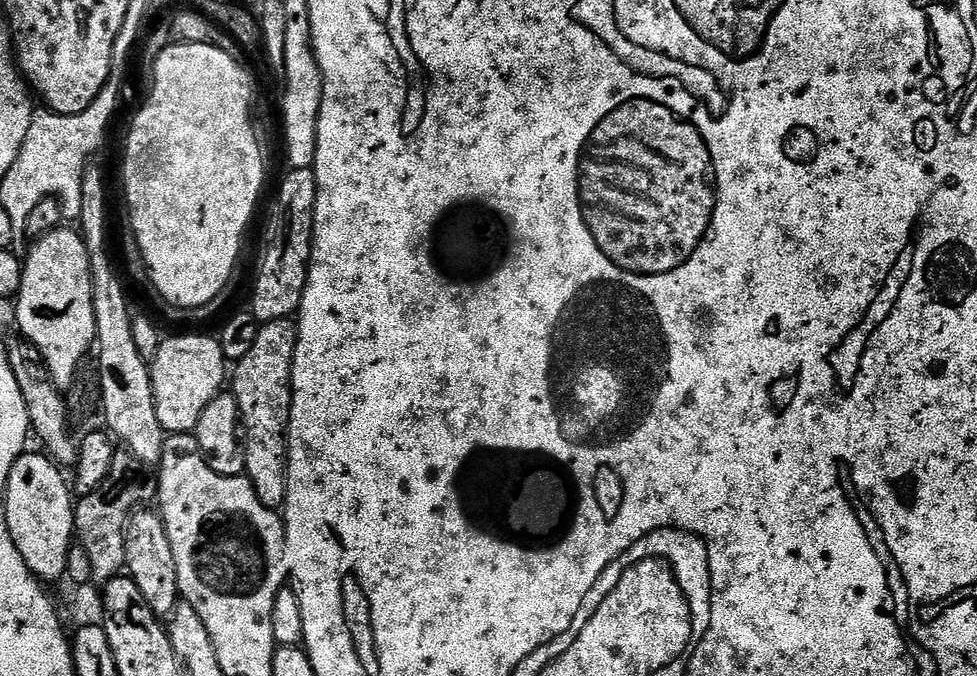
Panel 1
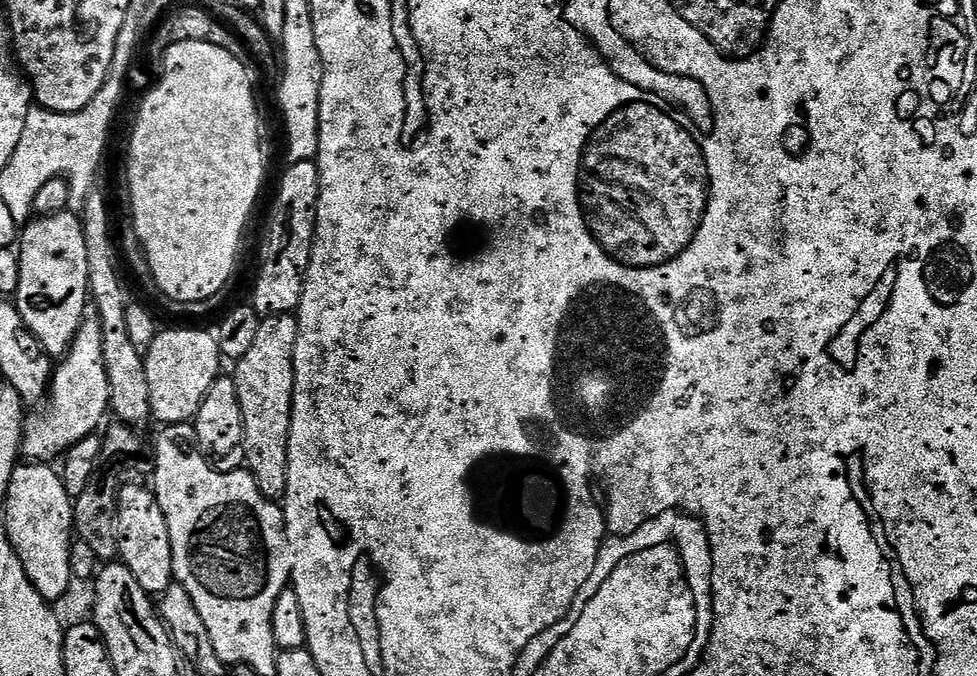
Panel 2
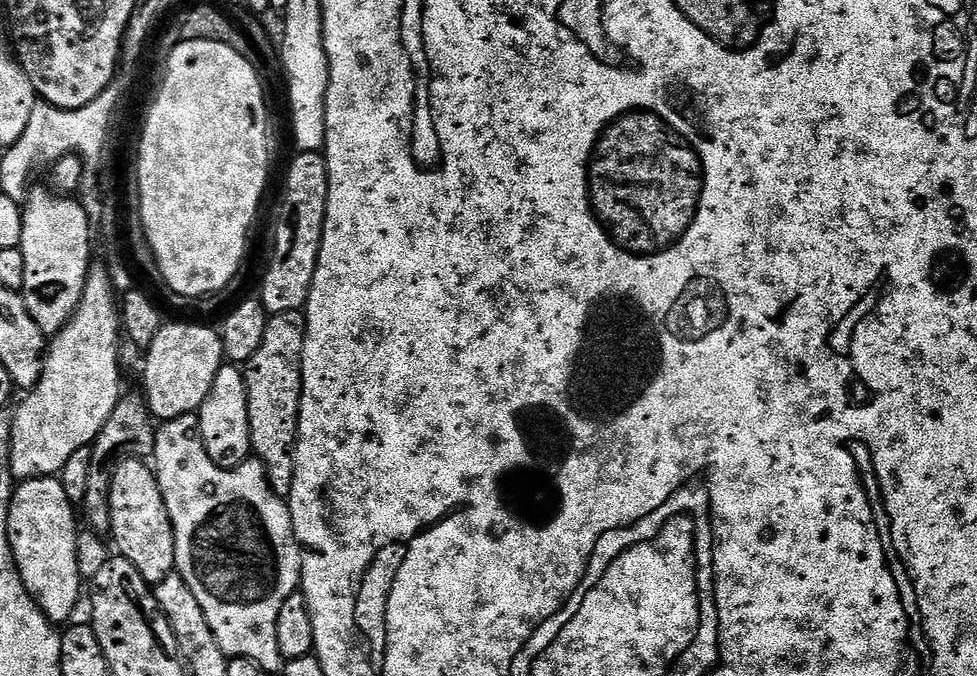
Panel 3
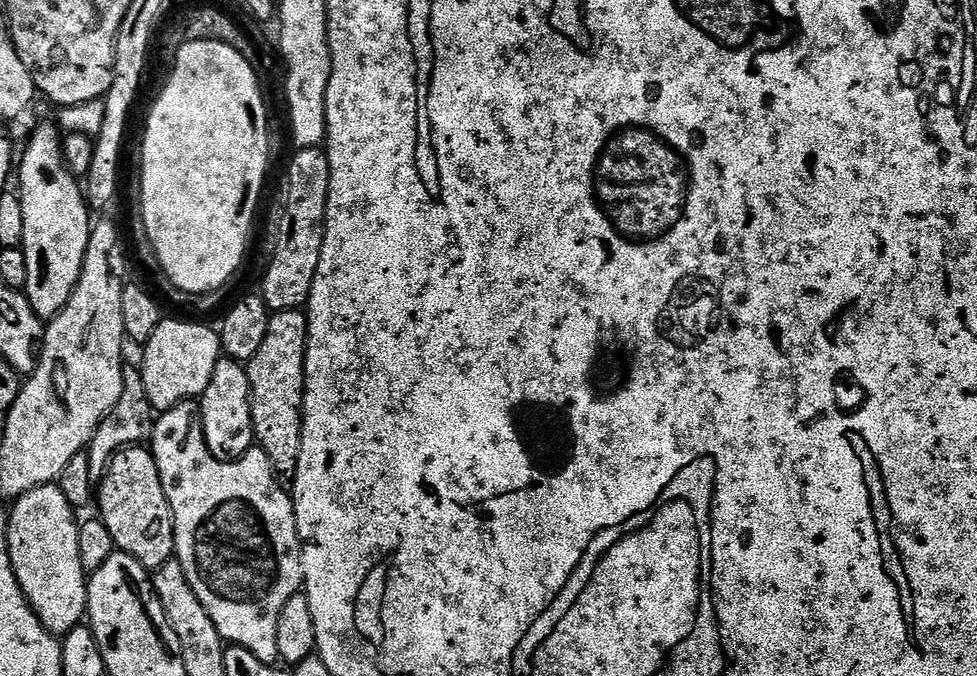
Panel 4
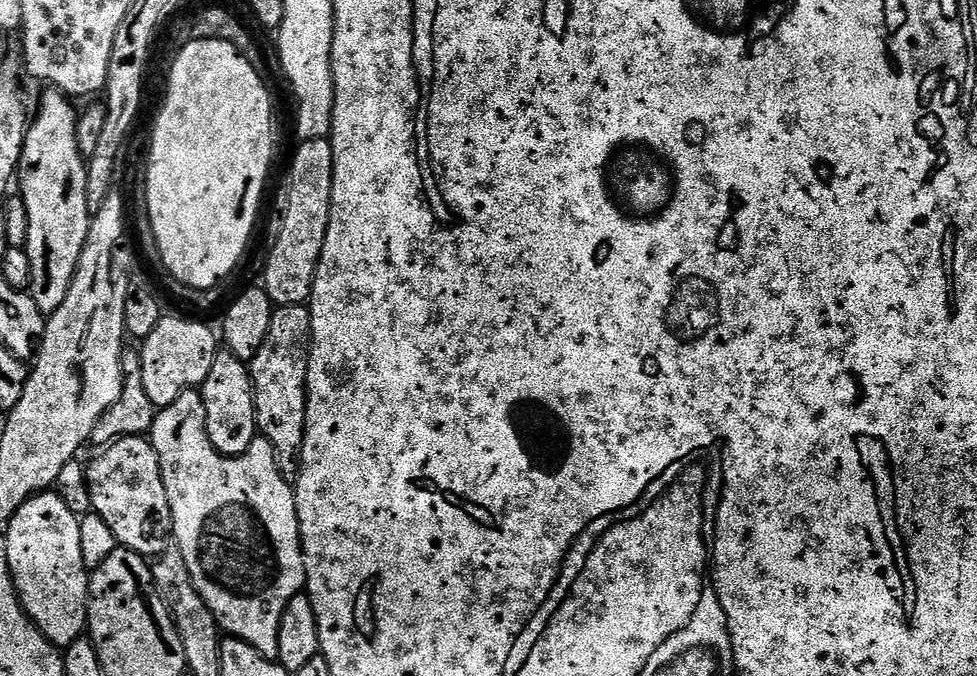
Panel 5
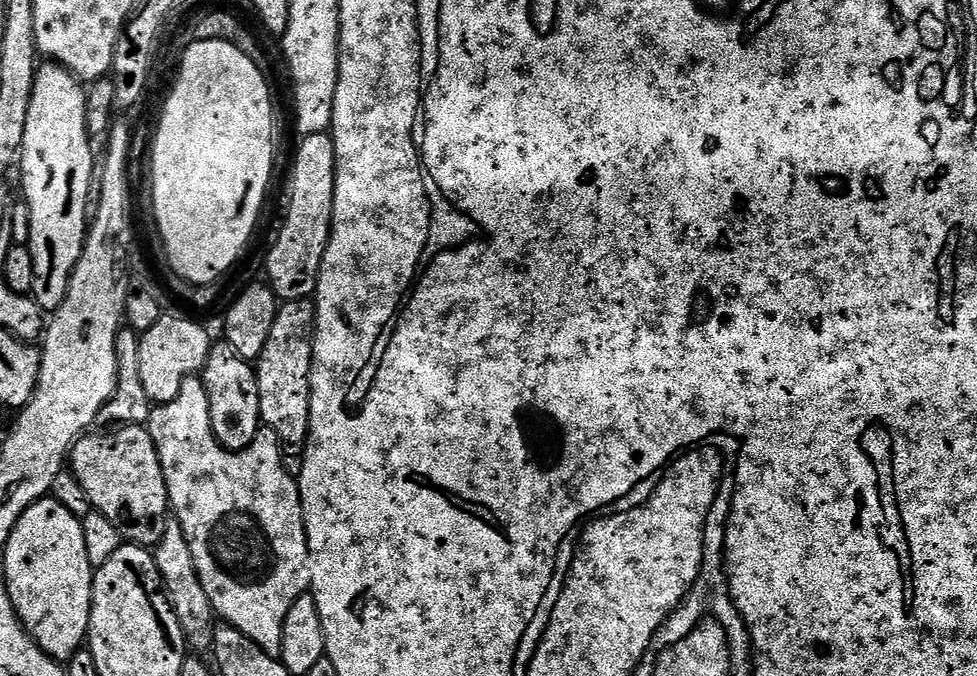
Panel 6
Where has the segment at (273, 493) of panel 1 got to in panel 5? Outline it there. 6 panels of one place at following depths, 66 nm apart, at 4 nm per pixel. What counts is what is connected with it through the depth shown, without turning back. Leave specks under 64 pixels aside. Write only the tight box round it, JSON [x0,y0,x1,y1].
[250,304,312,461]

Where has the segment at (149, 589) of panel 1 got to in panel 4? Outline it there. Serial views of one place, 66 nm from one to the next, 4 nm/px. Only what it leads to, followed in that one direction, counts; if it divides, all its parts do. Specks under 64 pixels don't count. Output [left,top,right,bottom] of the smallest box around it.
[98,447,176,570]

